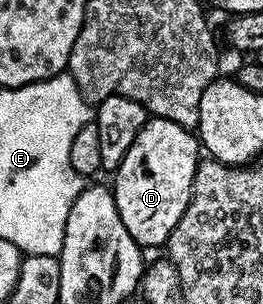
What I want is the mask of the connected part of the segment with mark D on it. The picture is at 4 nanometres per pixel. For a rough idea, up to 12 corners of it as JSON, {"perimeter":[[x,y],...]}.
{"perimeter":[[150,116],[112,174],[127,235],[164,246],[193,194],[199,141]]}

